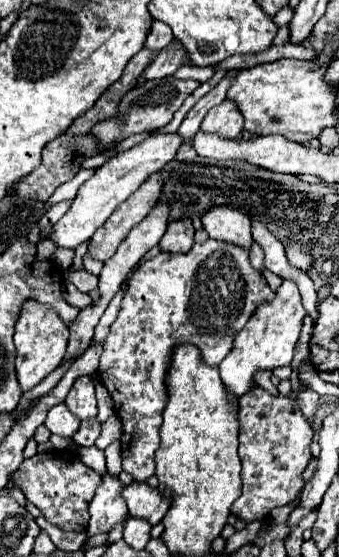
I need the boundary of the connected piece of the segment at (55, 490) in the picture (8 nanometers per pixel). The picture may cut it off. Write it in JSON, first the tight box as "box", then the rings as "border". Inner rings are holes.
{"box":[16,450,100,532],"border":[[[52,450],[36,454],[22,462],[16,482],[20,484],[28,502],[32,502],[50,524],[56,524],[62,530],[84,532],[88,528],[88,504],[100,484],[100,474],[82,464],[78,452],[72,450]]]}

